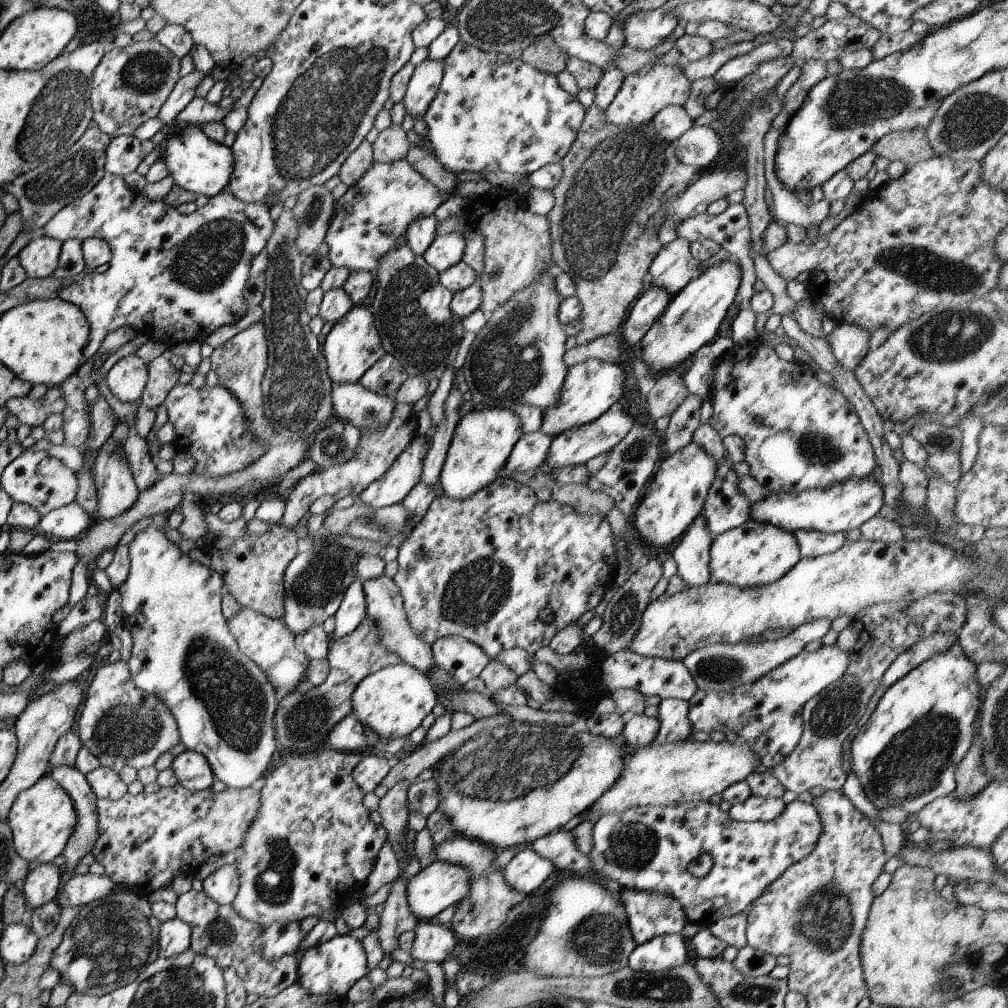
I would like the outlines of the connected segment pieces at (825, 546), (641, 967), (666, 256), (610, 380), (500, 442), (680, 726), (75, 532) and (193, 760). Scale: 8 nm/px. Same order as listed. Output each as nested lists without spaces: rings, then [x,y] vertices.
[[[796,530],[796,543],[801,557],[816,557],[835,552],[846,541],[846,535],[842,532],[821,533],[819,531]]]
[[[671,933],[654,936],[629,953],[627,969],[657,973],[682,965],[687,960],[684,938]]]
[[[677,237],[663,245],[649,263],[650,286],[665,291],[669,298],[703,272],[699,270],[688,246],[685,239]]]
[[[587,359],[570,366],[566,369],[555,404],[542,410],[539,432],[553,438],[566,430],[599,418],[621,396],[624,377],[624,372],[619,366],[597,359]]]
[[[499,407],[472,409],[457,421],[439,473],[438,482],[443,495],[464,499],[487,486],[499,476],[505,459],[522,435],[519,417],[512,411]]]
[[[661,699],[657,707],[658,735],[651,745],[681,742],[690,736],[690,722],[687,718],[688,701]]]
[[[73,500],[40,517],[39,532],[51,540],[76,540],[89,526],[89,515]]]
[[[195,751],[179,753],[173,757],[169,767],[174,772],[176,782],[192,793],[209,789],[214,781],[207,759]]]

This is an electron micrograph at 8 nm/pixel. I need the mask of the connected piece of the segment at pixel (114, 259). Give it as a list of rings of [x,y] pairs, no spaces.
[[[104,172],[91,190],[60,208],[38,231],[61,242],[70,238],[81,241],[95,237],[110,246],[107,270],[86,275],[81,281],[74,281],[58,290],[58,297],[74,304],[83,313],[90,328],[80,364],[95,354],[109,331],[122,326],[131,327],[131,302],[141,304],[137,308],[147,314],[147,337],[170,347],[184,340],[203,340],[220,326],[239,320],[247,308],[242,290],[251,259],[264,248],[272,223],[266,204],[243,202],[230,191],[219,192],[208,198],[202,208],[183,215],[164,201],[150,201],[141,192],[133,192],[119,175]]]

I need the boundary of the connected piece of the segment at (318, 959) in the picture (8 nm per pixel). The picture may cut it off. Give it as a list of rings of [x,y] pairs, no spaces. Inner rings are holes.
[[[336,935],[331,940],[323,944],[309,947],[304,950],[303,955],[298,960],[296,981],[312,995],[341,996],[368,972],[365,953],[358,940],[349,935]]]

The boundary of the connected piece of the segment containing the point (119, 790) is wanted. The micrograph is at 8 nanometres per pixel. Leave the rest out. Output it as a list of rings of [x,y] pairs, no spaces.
[[[97,767],[85,775],[85,780],[97,800],[119,800],[127,792],[126,784],[121,777],[110,768]]]

